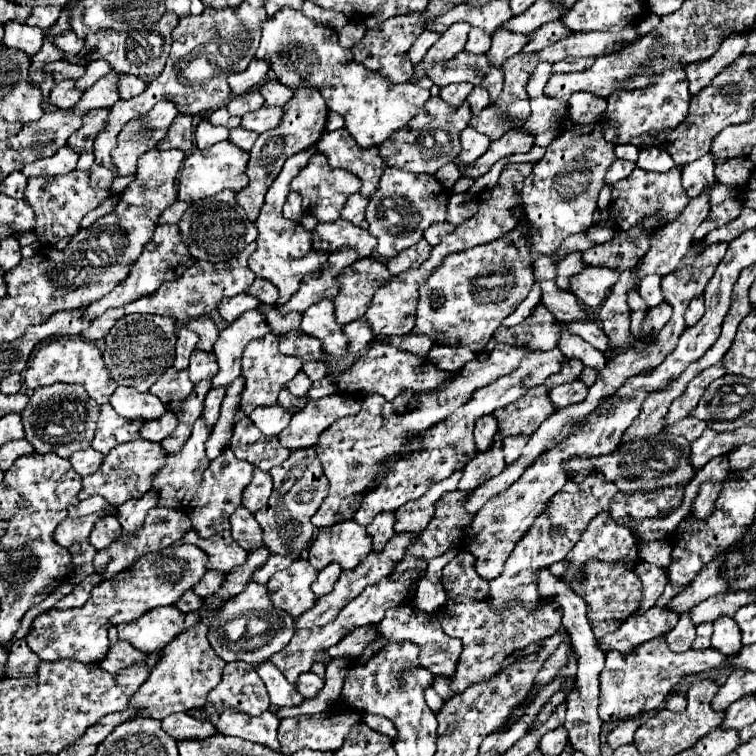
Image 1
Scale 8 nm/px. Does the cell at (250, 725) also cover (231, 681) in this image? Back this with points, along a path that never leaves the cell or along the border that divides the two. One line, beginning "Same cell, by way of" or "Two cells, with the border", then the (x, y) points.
Two cells, with the border (201, 709), (207, 715), (222, 713), (224, 710), (229, 709), (243, 712), (248, 716), (259, 716), (262, 712), (268, 711)

